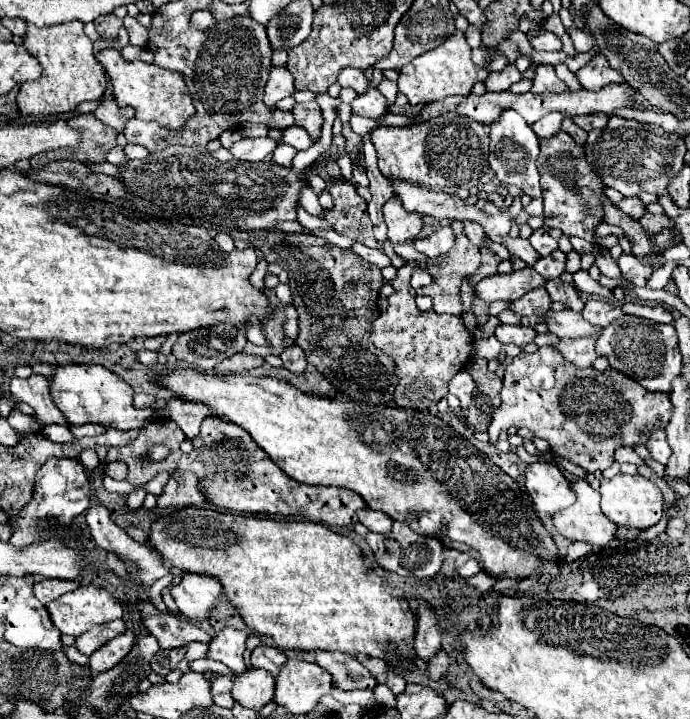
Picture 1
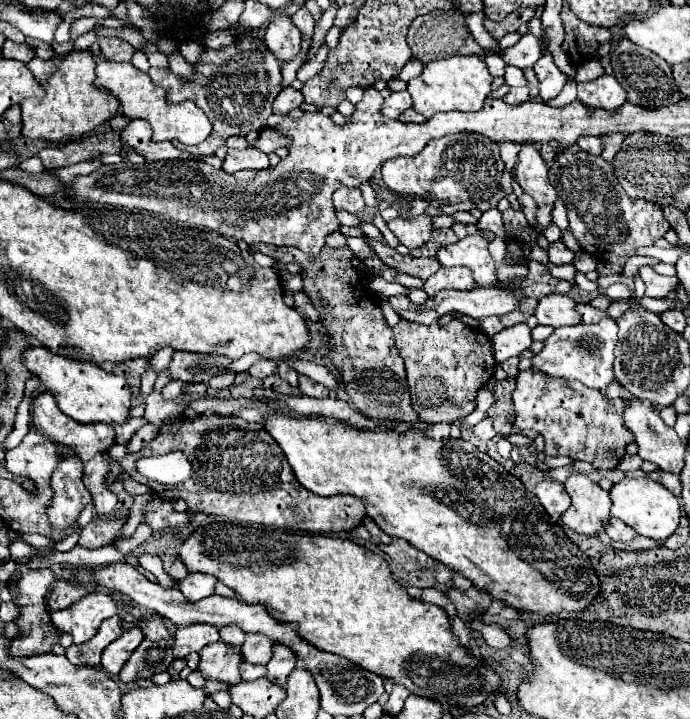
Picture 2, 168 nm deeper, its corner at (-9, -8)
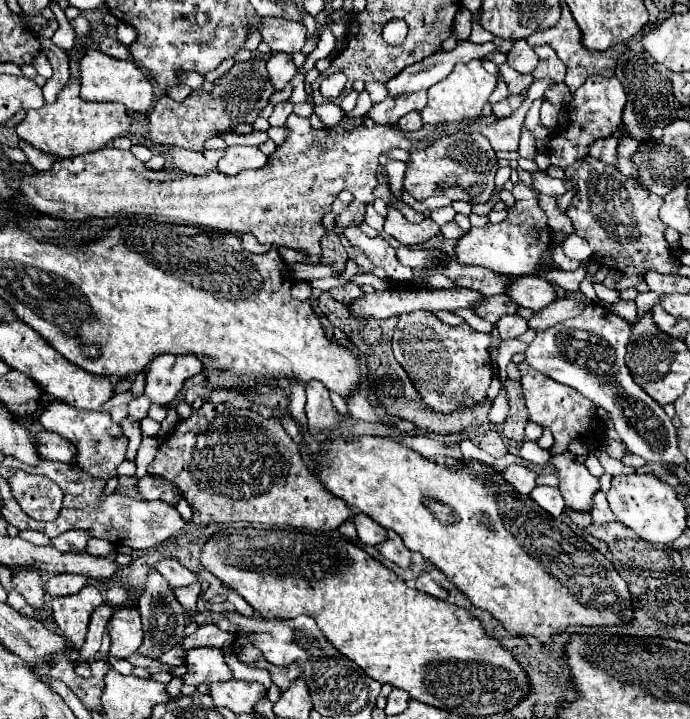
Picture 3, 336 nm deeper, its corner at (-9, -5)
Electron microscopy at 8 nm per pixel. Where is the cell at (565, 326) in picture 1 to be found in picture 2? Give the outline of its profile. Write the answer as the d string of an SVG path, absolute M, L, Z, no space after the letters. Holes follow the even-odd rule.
M546 295L538 301L536 305L536 313L538 321L542 325L550 325L550 327L564 327L564 325L578 325L580 323L580 315L574 309L574 299L568 295Z

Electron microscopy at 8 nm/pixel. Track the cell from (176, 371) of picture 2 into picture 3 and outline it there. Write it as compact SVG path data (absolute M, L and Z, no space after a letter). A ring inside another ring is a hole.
M162 354L148 368L144 394L154 404L170 404L182 384L202 370L204 364L192 354Z

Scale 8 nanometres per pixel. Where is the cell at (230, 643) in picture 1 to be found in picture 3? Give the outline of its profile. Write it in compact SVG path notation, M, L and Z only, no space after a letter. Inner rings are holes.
M194 648L186 652L188 672L182 676L184 684L200 682L226 682L232 680L232 670L224 662L224 654L218 648Z

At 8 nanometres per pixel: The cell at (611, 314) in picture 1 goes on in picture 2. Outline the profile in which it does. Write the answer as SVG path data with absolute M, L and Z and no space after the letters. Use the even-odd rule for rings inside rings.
M578 303L578 305L576 305L576 311L580 313L580 317L582 317L584 323L596 323L596 321L600 321L600 317L606 315L604 311L594 309L594 307L586 305L586 303Z

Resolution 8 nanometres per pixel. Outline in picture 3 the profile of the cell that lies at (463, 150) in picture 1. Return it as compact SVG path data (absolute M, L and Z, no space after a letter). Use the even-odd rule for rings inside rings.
M456 132L452 136L436 140L426 150L414 150L410 152L410 160L406 166L404 190L416 200L424 200L430 196L448 196L450 200L480 204L488 202L494 196L498 158L490 142L478 132Z

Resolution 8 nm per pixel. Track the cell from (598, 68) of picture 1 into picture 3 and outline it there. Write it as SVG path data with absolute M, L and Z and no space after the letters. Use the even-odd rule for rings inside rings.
M604 76L588 78L578 88L578 92L574 92L574 98L568 106L566 132L558 132L550 140L548 154L550 154L552 164L560 166L560 168L566 168L566 166L572 166L574 160L584 158L588 154L588 146L594 140L610 136L622 124L624 104L626 104L626 94L624 94L624 88L622 88L622 84L616 76L612 76L612 78L604 78Z

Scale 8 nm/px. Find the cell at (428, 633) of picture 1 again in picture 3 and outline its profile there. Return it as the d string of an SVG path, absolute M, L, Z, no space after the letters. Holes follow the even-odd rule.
M420 574L418 576L418 580L416 580L416 588L420 590L420 592L426 592L426 594L430 594L430 596L434 596L434 598L440 598L440 600L448 600L448 590L444 590L442 586L438 586L434 580L432 580L432 576L430 574Z

